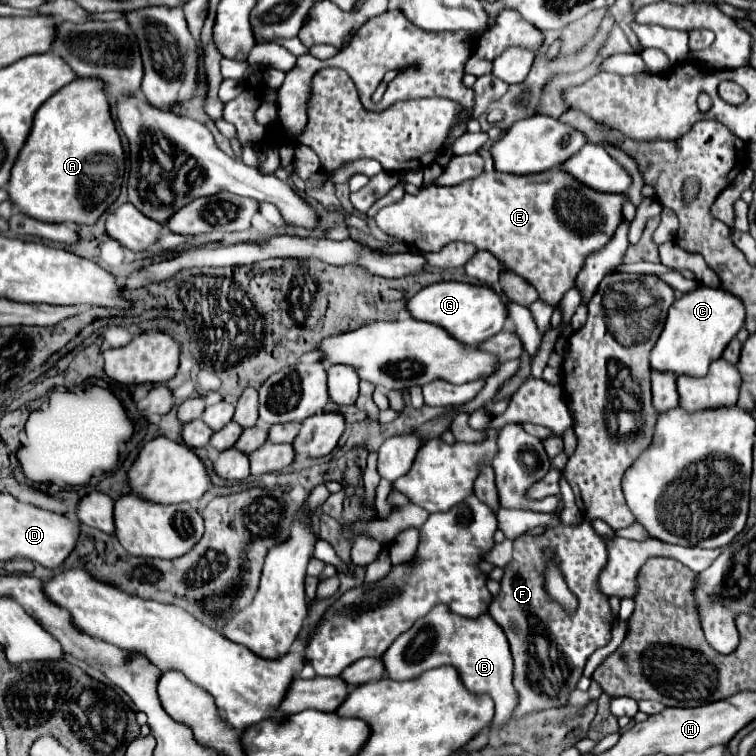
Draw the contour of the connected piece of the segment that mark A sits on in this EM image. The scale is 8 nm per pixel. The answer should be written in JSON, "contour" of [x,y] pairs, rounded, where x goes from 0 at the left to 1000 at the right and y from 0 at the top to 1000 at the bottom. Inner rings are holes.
{"contour":[[[106,103],[87,111],[53,140],[45,153],[42,175],[26,198],[13,233],[13,265],[29,283],[53,294],[98,294],[124,296],[132,283],[156,262],[164,238],[164,196],[153,175],[146,135],[130,103]]]}

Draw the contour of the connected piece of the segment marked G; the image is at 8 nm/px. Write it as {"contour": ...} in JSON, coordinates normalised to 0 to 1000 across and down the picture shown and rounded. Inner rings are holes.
{"contour":[[[577,373],[558,381],[540,397],[540,410],[550,423],[563,423],[593,437],[603,450],[616,458],[630,458],[659,442],[672,421],[669,394],[651,378],[630,378],[616,373]]]}

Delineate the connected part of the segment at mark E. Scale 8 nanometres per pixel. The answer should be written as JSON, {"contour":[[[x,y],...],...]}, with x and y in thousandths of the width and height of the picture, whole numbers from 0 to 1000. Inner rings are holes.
{"contour":[[[743,222],[690,233],[653,225],[606,246],[569,246],[558,249],[548,259],[537,257],[529,267],[505,275],[497,283],[497,296],[505,307],[540,323],[556,336],[579,333],[603,317],[627,323],[632,331],[648,331],[677,360],[704,376],[717,399],[738,405],[743,392],[759,378],[759,368],[765,365],[765,357],[770,357],[770,347],[786,336],[786,331],[796,331],[796,325],[802,325],[802,320],[812,312],[817,294],[823,294],[823,272],[828,265],[831,257],[796,257],[791,251],[780,251],[780,246],[770,246],[770,241],[765,241],[757,230],[749,230]]]}

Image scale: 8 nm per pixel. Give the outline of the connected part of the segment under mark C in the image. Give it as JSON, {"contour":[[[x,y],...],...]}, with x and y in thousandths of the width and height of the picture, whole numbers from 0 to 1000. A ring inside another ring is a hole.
{"contour":[[[923,378],[907,386],[902,394],[892,397],[884,410],[878,437],[862,463],[860,484],[865,489],[889,489],[897,497],[931,497],[939,479],[950,476],[958,466],[958,458],[979,439],[987,426],[987,410],[976,392],[958,381]]]}

